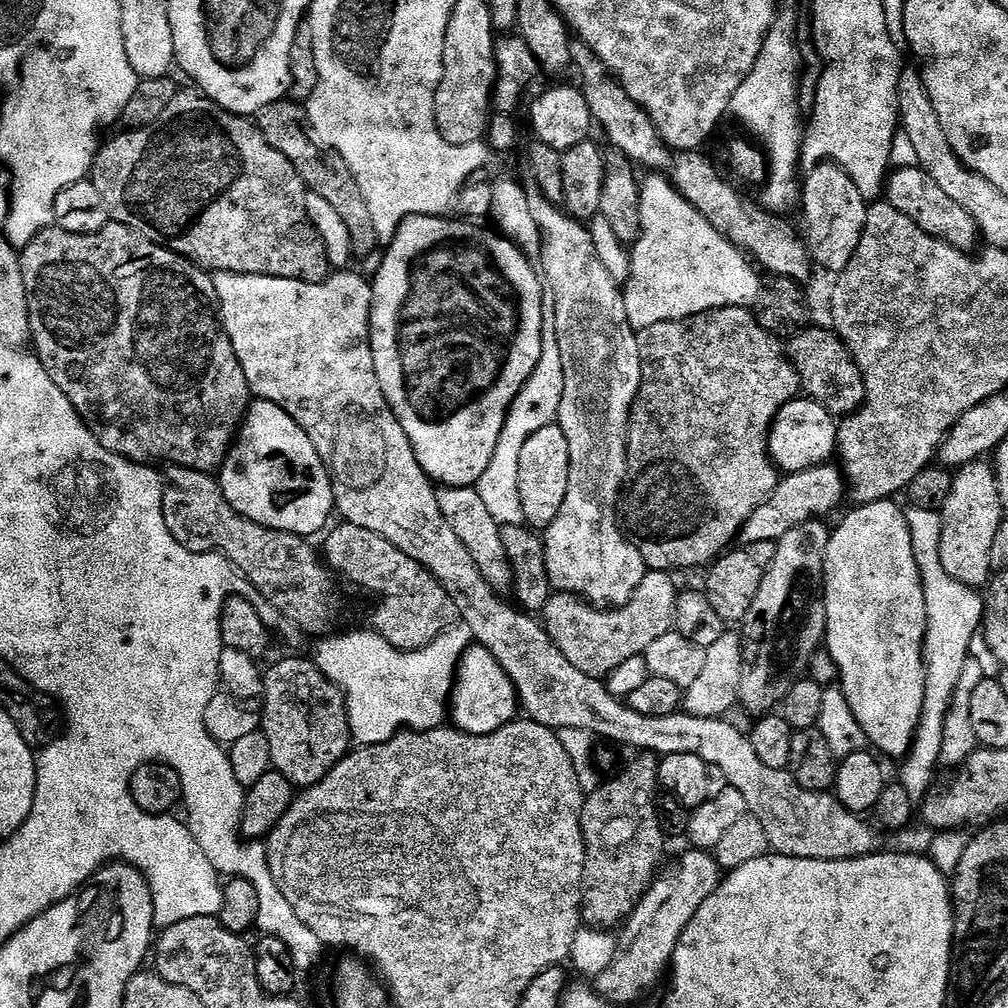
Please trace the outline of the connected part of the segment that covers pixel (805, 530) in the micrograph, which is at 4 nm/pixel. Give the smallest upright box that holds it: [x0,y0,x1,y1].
[738,519,830,718]

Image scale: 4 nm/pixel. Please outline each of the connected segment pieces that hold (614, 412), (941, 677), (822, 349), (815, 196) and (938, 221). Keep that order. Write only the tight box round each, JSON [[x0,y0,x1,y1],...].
[[527,186,645,608],[898,506,984,802],[786,326,866,417],[802,164,869,274],[886,166,978,253]]

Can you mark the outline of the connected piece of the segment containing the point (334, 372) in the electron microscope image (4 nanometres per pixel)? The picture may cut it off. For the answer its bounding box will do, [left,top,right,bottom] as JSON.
[211,271,881,860]

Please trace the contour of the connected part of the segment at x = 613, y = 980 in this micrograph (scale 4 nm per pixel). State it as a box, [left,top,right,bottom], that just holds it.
[594,850,722,1006]

